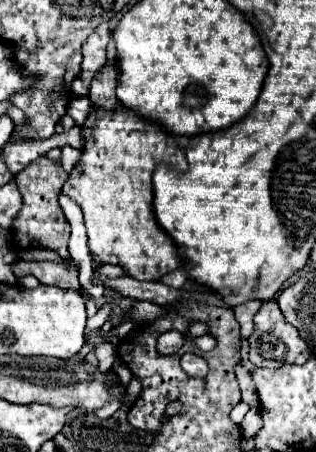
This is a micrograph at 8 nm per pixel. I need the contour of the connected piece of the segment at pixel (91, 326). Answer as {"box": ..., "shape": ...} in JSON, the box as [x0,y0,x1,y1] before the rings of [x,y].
{"box":[85,302,111,340],"shape":[[[106,302],[105,305],[103,305],[98,310],[96,315],[87,319],[87,325],[85,329],[85,340],[87,339],[89,331],[102,327],[102,325],[107,321],[111,310],[111,302]]]}

